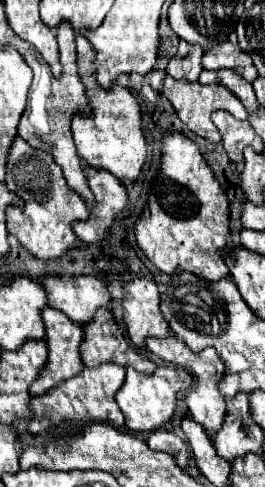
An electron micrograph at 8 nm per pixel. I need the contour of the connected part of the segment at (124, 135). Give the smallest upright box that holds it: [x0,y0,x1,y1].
[71,35,147,183]

